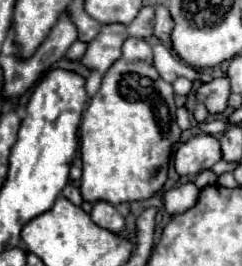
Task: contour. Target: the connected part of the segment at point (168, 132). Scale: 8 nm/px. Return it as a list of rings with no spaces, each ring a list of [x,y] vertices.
[[[127,39],[123,55],[103,77],[81,121],[81,195],[87,203],[107,201],[111,205],[145,201],[167,183],[169,161],[181,141],[175,121],[171,83],[163,81],[153,65],[151,45],[145,39]]]

